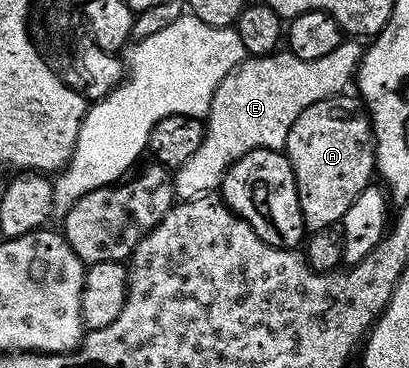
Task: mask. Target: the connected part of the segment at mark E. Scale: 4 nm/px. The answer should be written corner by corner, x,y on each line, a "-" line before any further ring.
341,41
338,49
314,61
302,61
302,57
287,49
270,55
254,55
226,73
212,98
202,143
186,165
175,168
176,199
197,199
215,192
234,161
254,149
281,150
288,140
290,125
298,121
302,109
310,109
310,105
318,101
337,98
343,92
340,90
353,82
362,54
361,44
356,43
359,42

